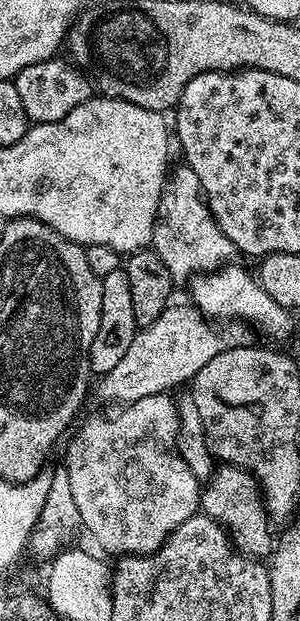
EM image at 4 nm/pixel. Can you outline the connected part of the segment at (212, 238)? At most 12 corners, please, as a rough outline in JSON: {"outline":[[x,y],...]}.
{"outline":[[174,166],[151,250],[174,280],[234,262],[195,169]]}

